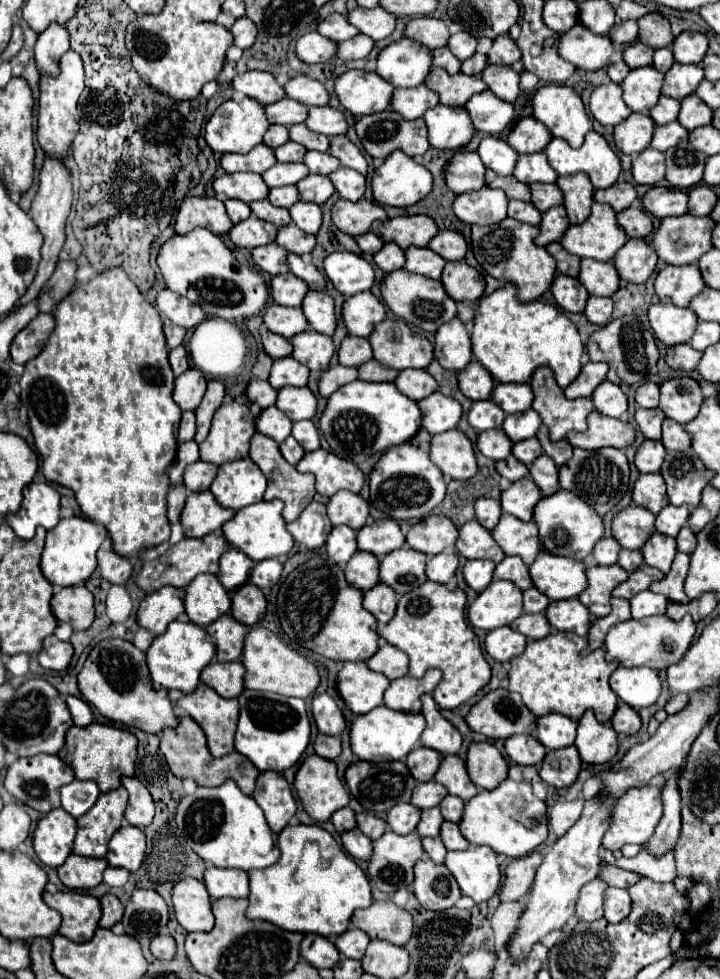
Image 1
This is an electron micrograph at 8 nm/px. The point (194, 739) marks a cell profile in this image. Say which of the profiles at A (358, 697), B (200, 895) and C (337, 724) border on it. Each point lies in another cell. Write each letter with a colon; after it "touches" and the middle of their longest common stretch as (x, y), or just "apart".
A: apart
B: apart
C: apart

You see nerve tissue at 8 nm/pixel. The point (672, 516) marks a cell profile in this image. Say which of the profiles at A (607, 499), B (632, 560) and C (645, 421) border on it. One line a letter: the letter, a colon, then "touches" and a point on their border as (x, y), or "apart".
A: apart
B: apart
C: apart

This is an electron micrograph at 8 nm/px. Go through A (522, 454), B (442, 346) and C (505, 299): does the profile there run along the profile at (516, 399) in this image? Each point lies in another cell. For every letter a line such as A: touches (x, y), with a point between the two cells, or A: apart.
A: apart
B: apart
C: touches (511, 382)

